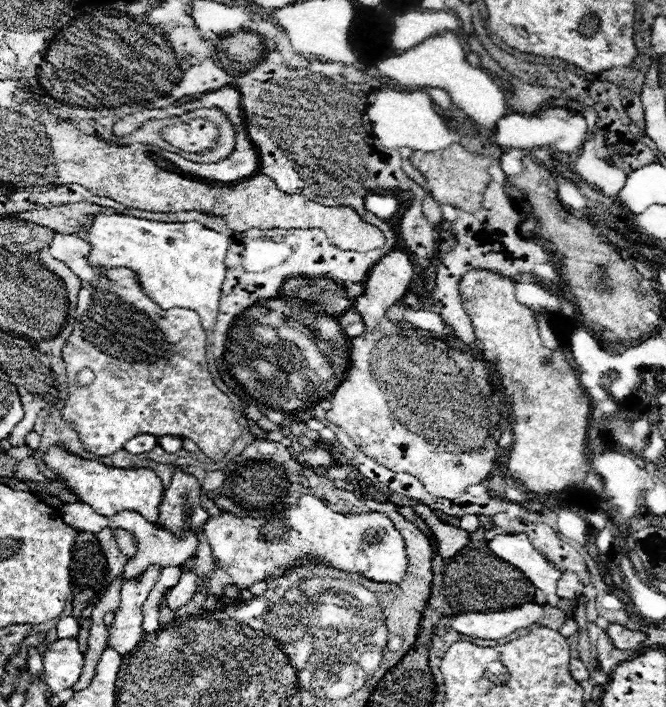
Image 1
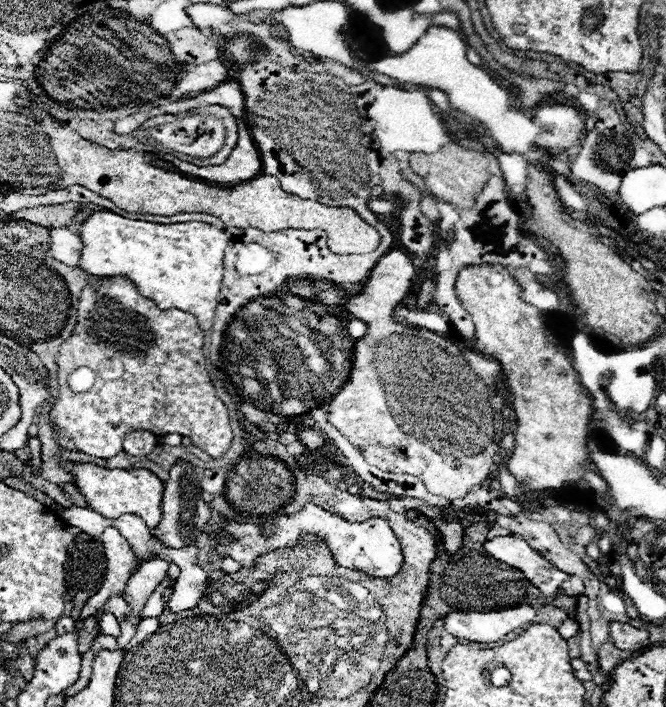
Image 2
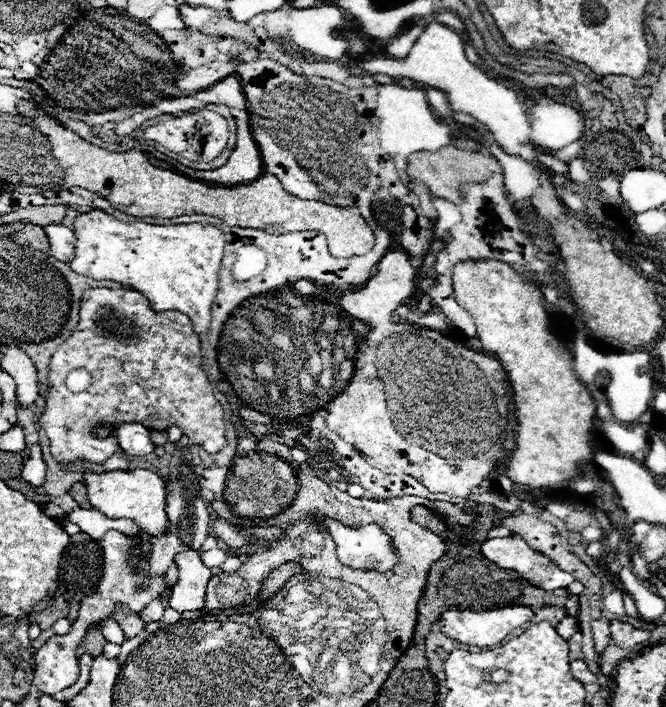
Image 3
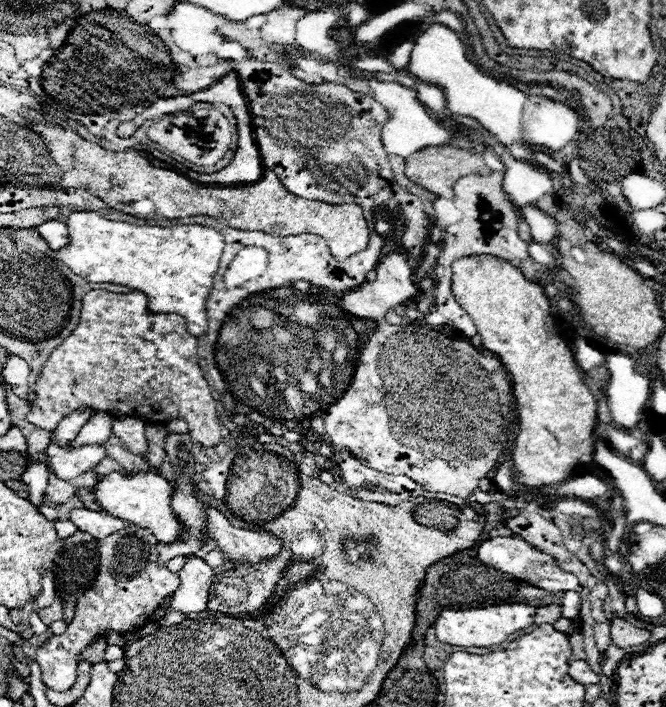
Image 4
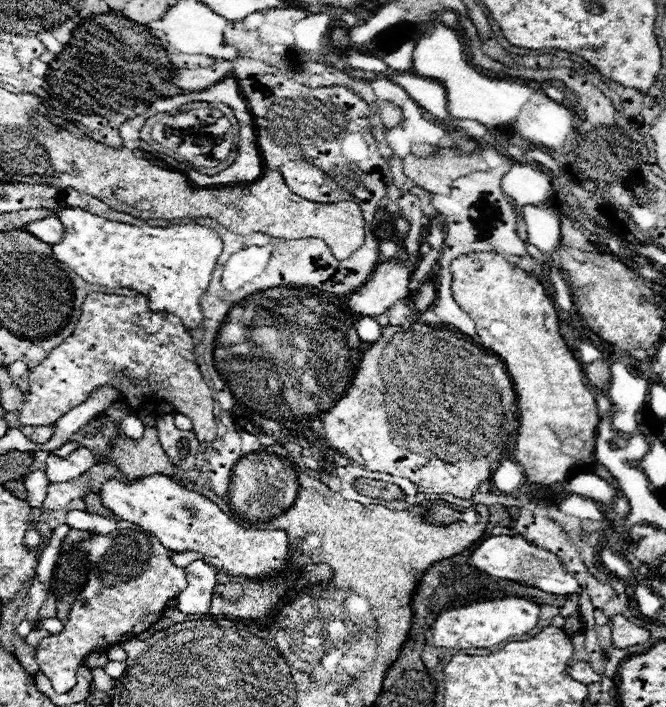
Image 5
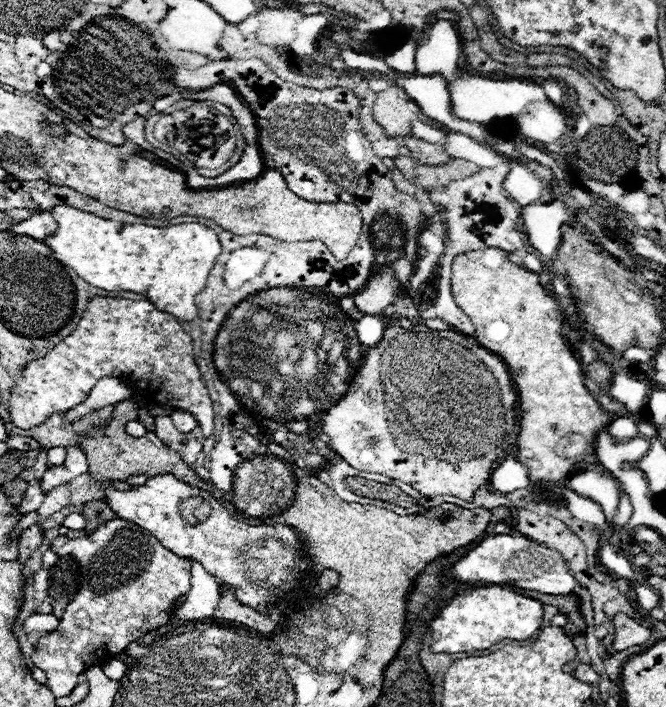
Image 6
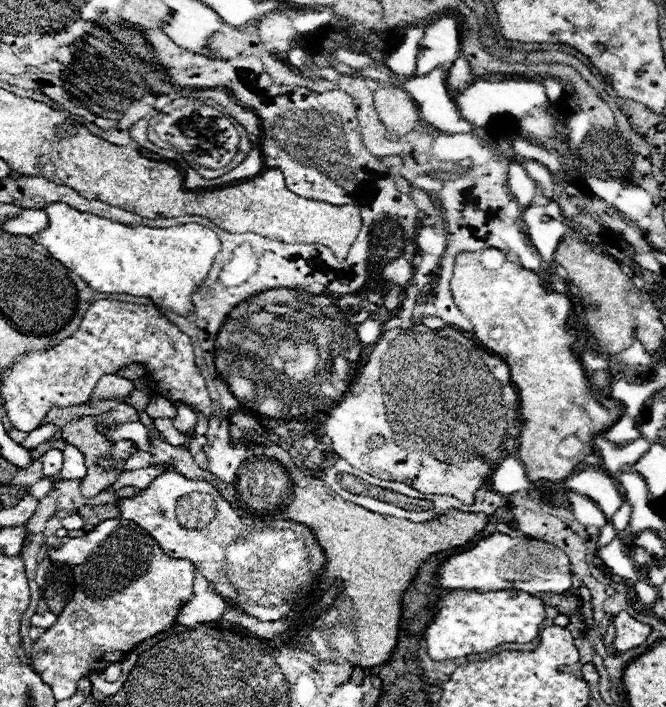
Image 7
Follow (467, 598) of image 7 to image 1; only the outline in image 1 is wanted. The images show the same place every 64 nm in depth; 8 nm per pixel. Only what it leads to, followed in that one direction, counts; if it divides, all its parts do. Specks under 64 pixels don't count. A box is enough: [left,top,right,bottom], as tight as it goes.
[450,602,542,640]

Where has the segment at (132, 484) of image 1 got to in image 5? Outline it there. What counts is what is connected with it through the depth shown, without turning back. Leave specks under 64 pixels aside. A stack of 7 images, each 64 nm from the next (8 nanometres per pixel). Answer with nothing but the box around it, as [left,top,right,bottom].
[100,474,290,578]

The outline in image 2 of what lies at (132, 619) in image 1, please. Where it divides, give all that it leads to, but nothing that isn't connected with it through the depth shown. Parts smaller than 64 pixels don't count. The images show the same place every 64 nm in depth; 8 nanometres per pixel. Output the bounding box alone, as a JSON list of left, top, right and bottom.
[118,558,170,648]

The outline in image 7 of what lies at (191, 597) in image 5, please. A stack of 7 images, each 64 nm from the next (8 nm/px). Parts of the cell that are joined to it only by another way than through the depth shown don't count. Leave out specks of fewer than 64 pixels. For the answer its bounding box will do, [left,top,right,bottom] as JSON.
[176,572,226,628]

